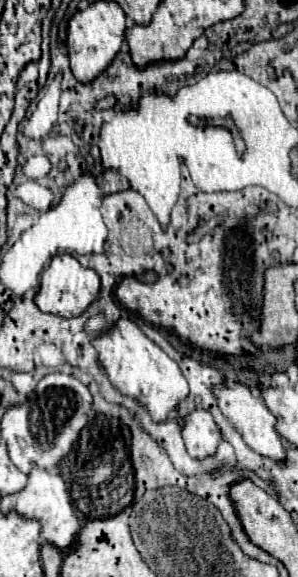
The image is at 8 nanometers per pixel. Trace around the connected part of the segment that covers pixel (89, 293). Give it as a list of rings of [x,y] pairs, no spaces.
[[[57,255],[53,257],[49,269],[41,277],[41,287],[35,295],[35,305],[39,305],[43,313],[53,313],[71,319],[71,315],[81,315],[91,303],[97,301],[99,289],[101,289],[101,281],[93,269],[81,267],[79,261],[73,259],[71,255]]]

